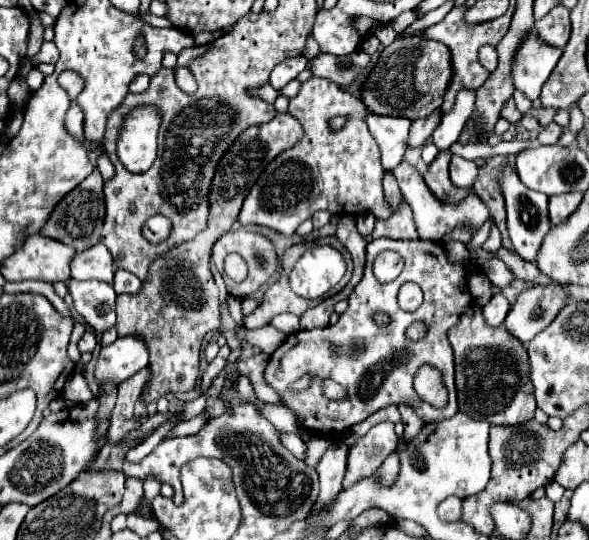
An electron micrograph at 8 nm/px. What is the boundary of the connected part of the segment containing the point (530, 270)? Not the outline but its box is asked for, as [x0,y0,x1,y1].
[493,246,551,284]

